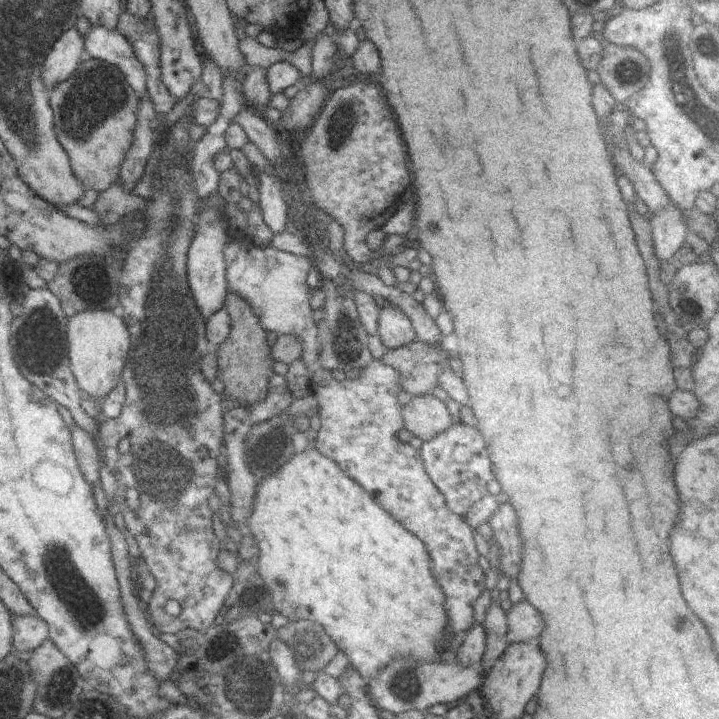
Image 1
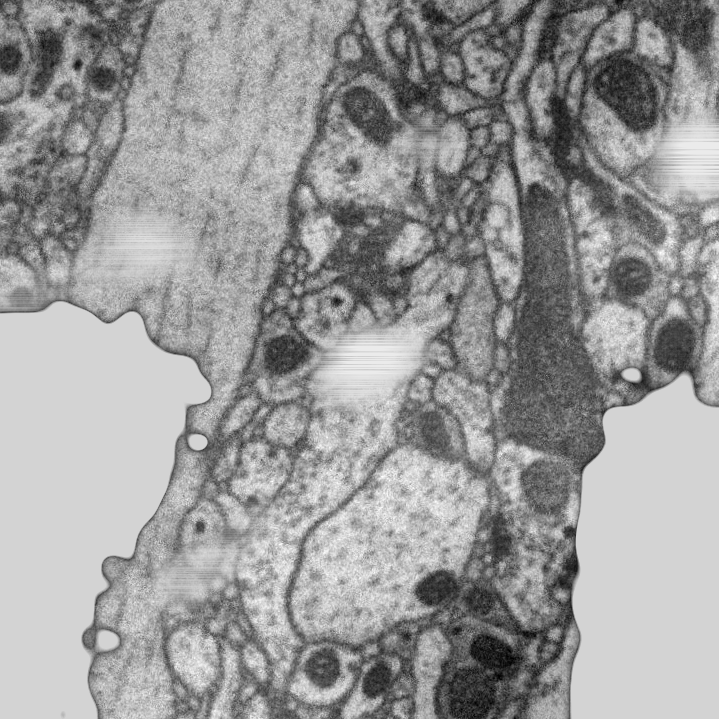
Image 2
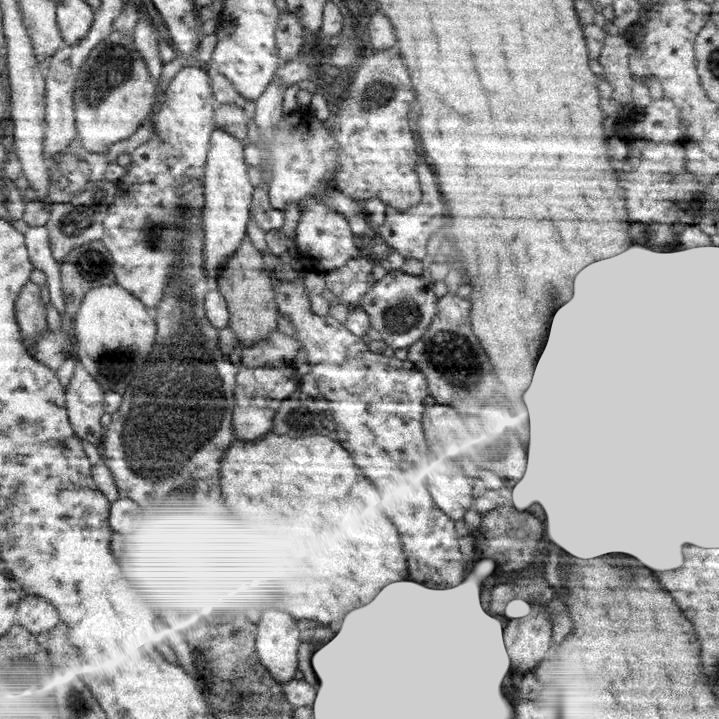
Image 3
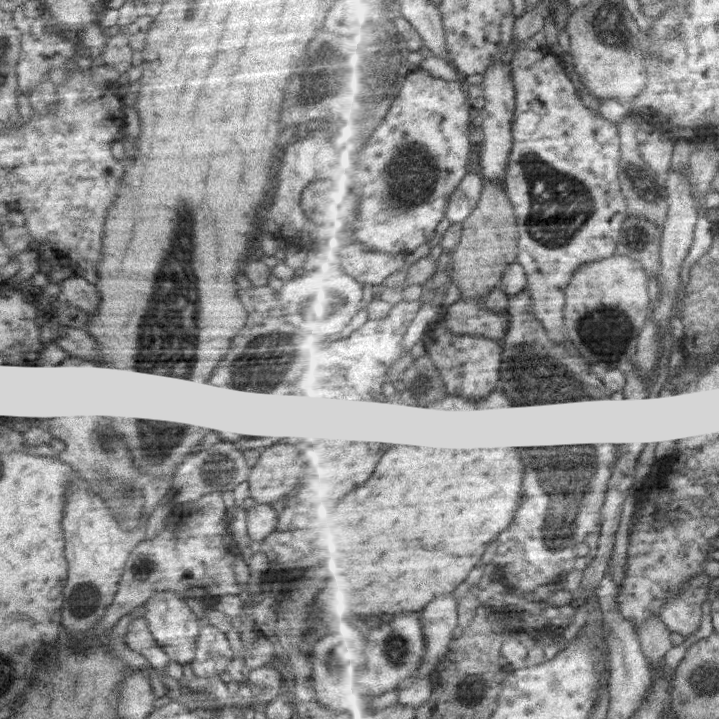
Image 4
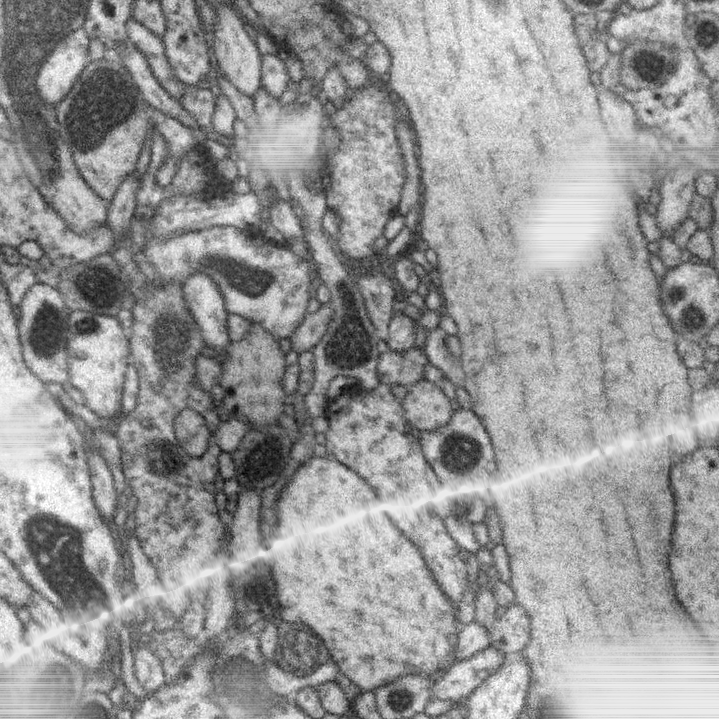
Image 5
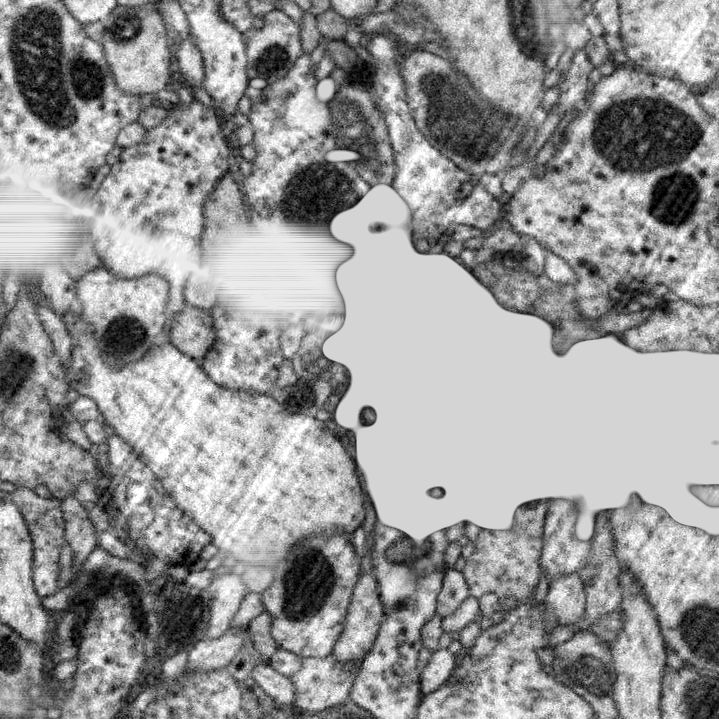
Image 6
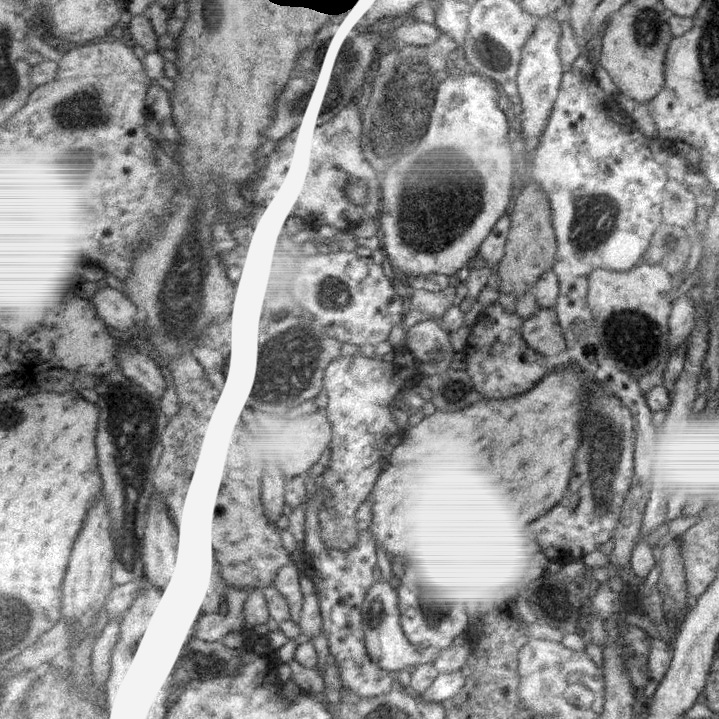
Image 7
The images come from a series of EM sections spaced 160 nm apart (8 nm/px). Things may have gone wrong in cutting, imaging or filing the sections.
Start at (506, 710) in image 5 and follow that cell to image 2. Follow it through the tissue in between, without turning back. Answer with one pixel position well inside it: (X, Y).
(193, 654)

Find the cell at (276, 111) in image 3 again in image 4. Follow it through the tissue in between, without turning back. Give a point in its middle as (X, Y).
(415, 4)

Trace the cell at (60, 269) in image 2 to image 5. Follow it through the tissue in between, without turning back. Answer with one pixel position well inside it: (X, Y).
(676, 190)

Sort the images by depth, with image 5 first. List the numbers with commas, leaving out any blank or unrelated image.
5, 1, 2, 3, 4, 7, 6

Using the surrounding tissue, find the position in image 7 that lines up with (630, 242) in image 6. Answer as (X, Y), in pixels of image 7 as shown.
(107, 217)

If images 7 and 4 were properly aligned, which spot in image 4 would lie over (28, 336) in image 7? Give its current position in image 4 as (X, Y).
(16, 340)

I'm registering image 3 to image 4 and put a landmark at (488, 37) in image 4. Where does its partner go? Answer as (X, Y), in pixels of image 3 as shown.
(238, 63)

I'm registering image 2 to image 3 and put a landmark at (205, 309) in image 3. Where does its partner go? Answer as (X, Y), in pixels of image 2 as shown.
(521, 313)

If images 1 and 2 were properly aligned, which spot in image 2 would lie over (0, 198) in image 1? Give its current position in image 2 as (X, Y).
(718, 198)

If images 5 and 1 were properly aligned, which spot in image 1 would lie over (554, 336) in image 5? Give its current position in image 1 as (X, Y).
(546, 339)

